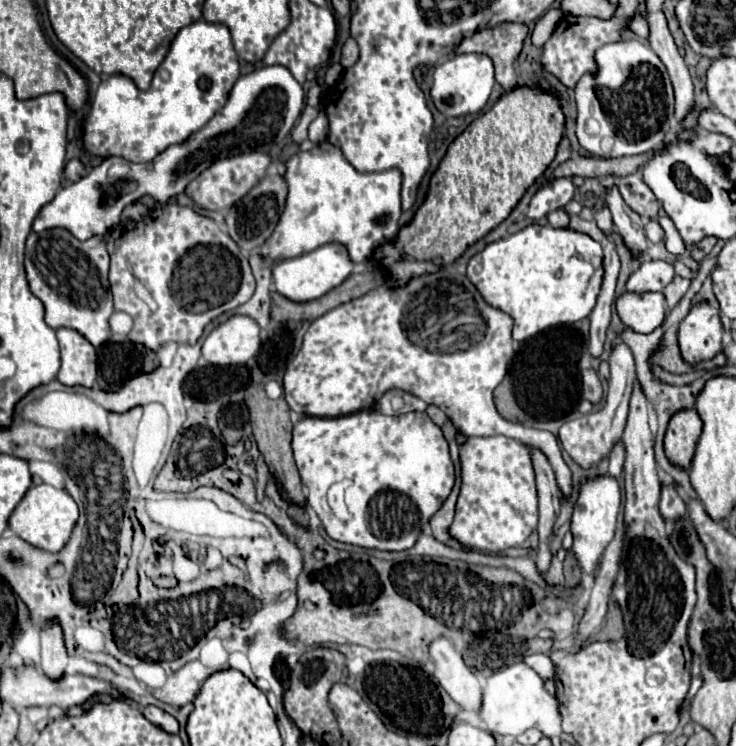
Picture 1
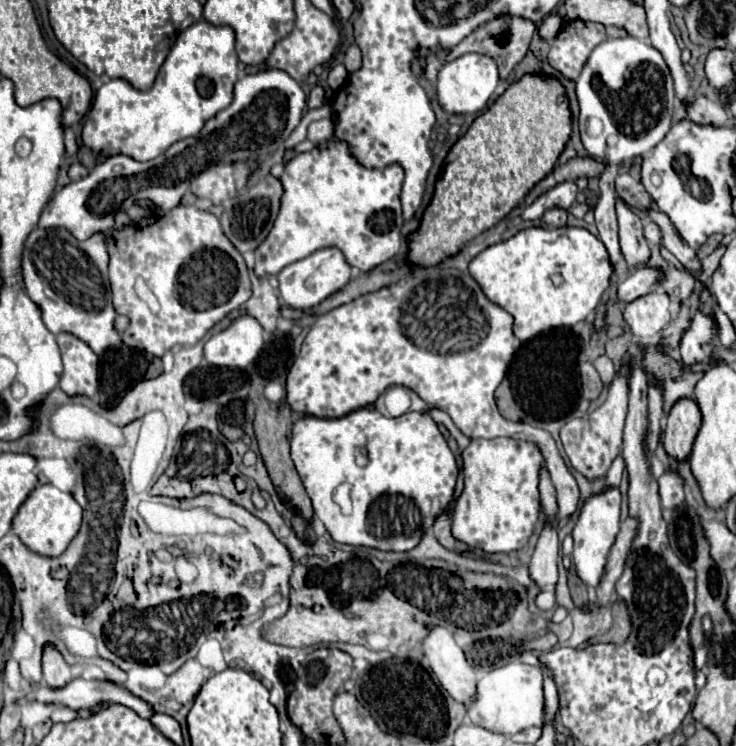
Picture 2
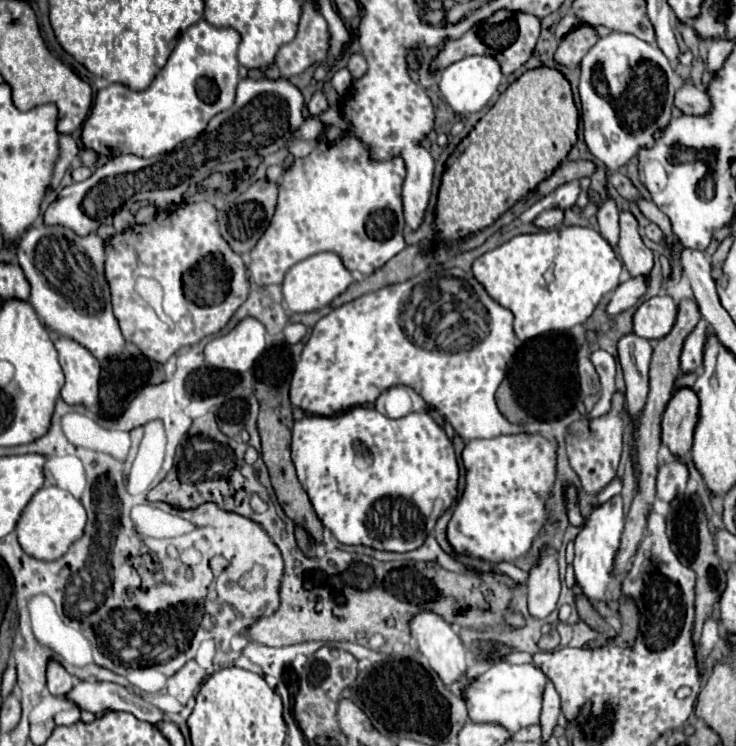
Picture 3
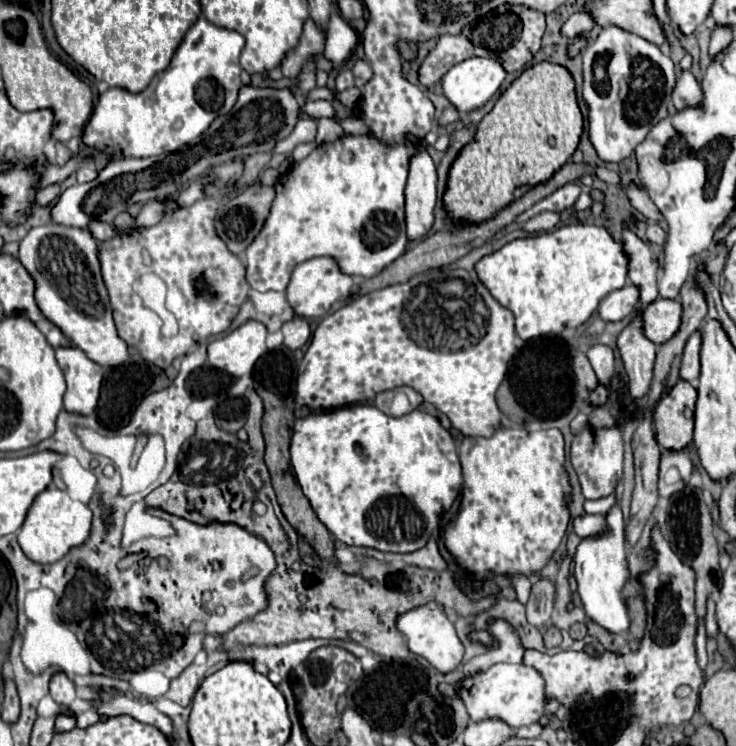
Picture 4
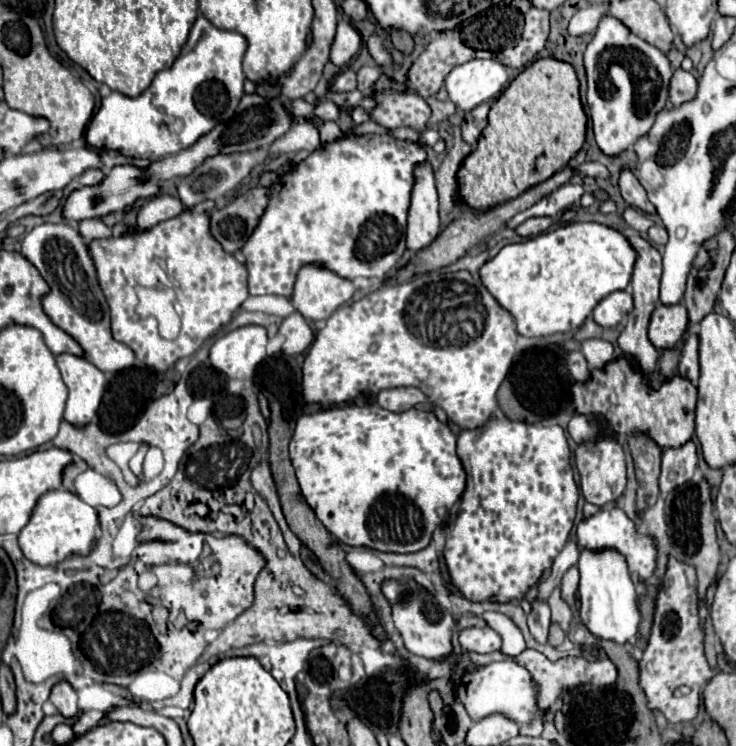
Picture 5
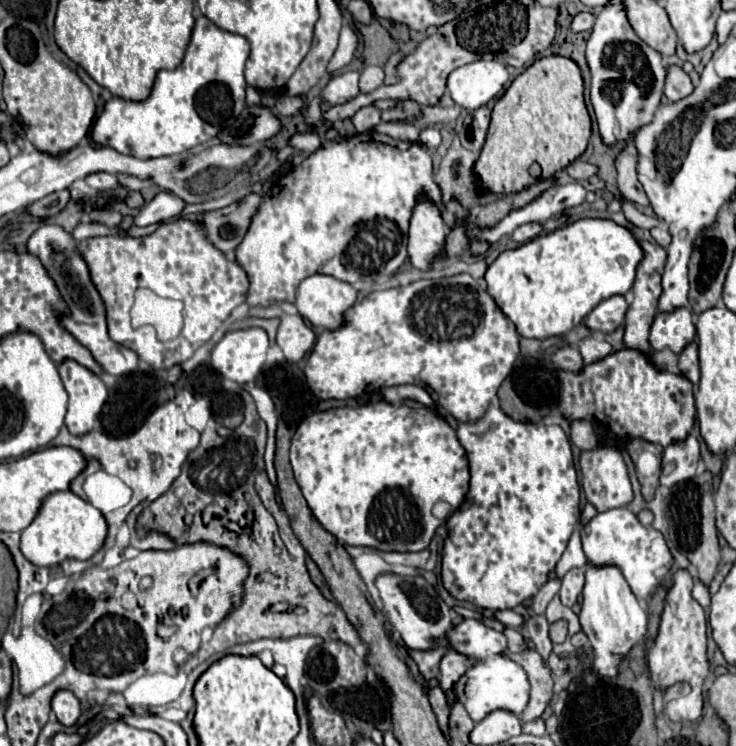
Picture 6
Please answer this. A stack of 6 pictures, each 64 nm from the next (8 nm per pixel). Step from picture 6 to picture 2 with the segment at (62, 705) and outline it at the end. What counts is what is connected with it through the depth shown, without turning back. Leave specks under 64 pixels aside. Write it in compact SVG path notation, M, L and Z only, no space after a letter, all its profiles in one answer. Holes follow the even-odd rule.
M44 644L44 654L42 654L42 676L44 682L52 688L62 688L70 682L70 666L62 658L60 650L54 644Z

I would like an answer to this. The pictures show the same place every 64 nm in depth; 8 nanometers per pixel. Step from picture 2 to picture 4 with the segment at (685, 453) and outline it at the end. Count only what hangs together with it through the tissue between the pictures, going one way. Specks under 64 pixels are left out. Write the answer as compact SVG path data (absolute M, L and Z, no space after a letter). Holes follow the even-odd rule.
M680 380L654 408L658 444L666 450L680 450L692 444L696 388Z

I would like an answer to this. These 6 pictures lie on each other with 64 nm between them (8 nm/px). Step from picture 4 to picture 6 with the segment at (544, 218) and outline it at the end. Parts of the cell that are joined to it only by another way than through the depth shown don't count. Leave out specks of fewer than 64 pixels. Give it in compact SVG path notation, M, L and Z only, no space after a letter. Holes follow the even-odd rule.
M538 222L522 224L520 228L516 228L516 230L512 232L512 238L514 238L516 242L524 244L524 242L528 242L528 240L532 240L532 238L540 236L540 234L542 234L542 230L544 230L544 226L542 226L542 224L538 224Z

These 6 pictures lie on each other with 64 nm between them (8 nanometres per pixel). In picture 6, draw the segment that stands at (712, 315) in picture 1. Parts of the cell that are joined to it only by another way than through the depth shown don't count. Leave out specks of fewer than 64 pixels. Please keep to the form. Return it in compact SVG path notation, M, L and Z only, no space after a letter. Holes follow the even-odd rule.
M696 342L688 344L688 346L684 348L684 352L680 352L678 368L680 368L680 372L682 372L692 384L698 384L698 380L700 380L700 370L698 370L698 346L696 346Z

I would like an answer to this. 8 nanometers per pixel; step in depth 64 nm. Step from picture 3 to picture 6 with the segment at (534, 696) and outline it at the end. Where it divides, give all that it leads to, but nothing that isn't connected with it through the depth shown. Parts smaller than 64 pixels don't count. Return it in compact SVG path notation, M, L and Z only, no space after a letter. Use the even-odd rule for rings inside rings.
M466 618L462 624L454 626L448 632L446 640L448 640L448 646L452 650L478 660L478 666L470 668L454 684L456 700L464 704L470 718L474 722L480 722L482 718L486 718L494 710L508 710L508 712L516 714L518 718L522 718L522 712L524 712L524 708L528 704L528 698L530 698L530 684L528 684L528 676L526 676L524 668L502 656L502 652L506 650L506 636L498 630L492 630L492 628L484 626L478 620Z

